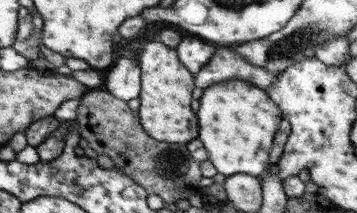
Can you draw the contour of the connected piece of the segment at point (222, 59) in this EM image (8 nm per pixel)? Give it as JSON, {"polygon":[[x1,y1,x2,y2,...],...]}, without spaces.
{"polygon":[[217,48,215,56,194,74,194,78,197,88,207,88,215,82,233,78,246,80,266,91,278,79,278,74,247,63,233,48]]}

